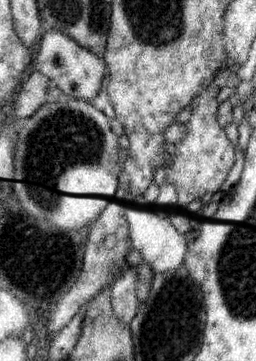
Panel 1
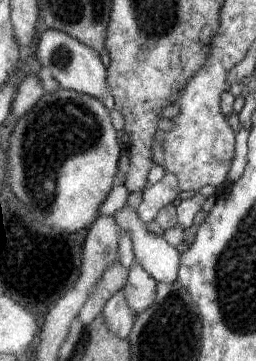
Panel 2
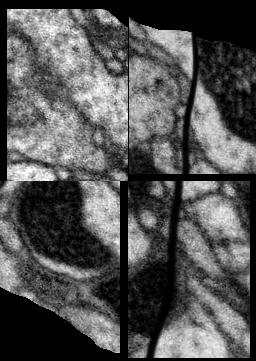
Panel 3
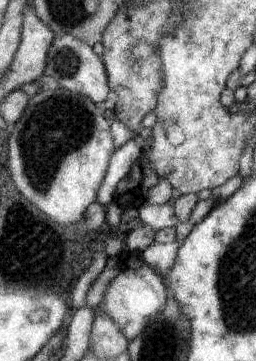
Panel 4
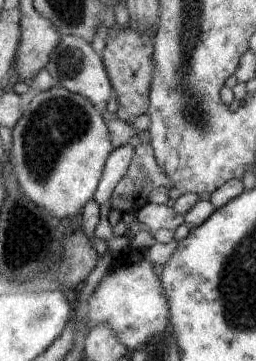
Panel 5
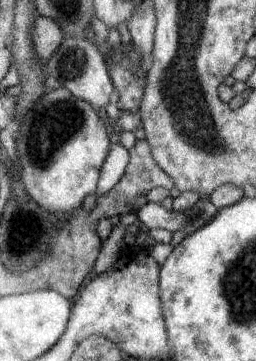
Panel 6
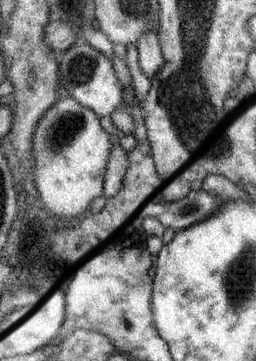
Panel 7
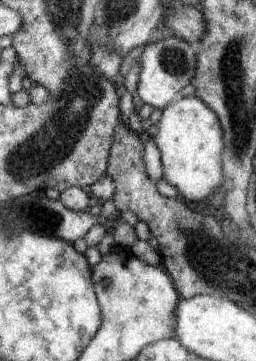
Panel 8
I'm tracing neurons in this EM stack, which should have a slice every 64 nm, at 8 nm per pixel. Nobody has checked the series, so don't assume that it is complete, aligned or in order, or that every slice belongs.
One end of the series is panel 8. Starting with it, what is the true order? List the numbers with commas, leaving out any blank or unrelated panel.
8, 7, 6, 5, 4, 3, 2, 1

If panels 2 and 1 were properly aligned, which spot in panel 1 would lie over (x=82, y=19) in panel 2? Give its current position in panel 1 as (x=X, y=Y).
(x=81, y=26)

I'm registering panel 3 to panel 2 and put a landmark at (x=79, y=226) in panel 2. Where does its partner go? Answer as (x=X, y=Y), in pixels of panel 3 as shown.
(x=152, y=243)

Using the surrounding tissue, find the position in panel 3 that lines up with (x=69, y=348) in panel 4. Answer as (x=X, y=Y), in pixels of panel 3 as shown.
(x=240, y=304)

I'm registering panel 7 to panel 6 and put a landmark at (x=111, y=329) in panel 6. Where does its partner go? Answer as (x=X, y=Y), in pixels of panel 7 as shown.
(x=104, y=320)

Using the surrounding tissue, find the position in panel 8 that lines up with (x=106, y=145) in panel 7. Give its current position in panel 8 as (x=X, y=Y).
(x=154, y=138)

